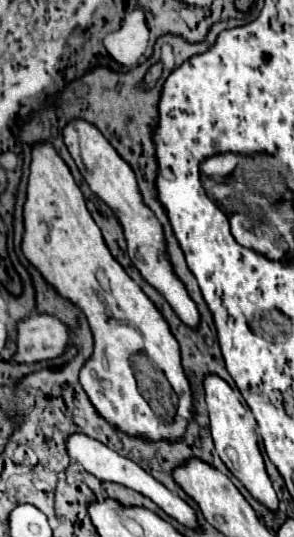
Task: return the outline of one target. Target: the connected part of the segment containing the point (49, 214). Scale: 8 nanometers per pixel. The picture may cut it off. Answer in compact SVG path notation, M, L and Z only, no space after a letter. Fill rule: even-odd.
M51 143L35 145L31 161L31 177L25 203L25 235L23 253L41 271L59 295L71 299L89 319L95 351L81 369L81 385L97 409L97 413L115 429L131 437L147 441L181 441L193 413L193 395L189 379L181 365L181 349L173 337L169 323L141 291L141 287L125 273L125 269L109 253L103 235L85 207L85 199L69 167L55 153ZM145 353L167 377L179 397L177 417L171 425L161 423L149 403L141 397L131 367L131 357Z

